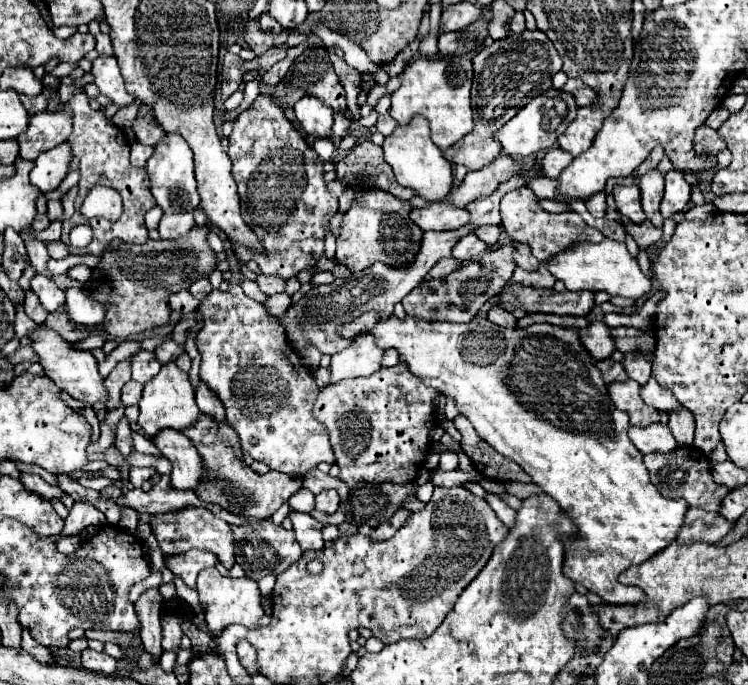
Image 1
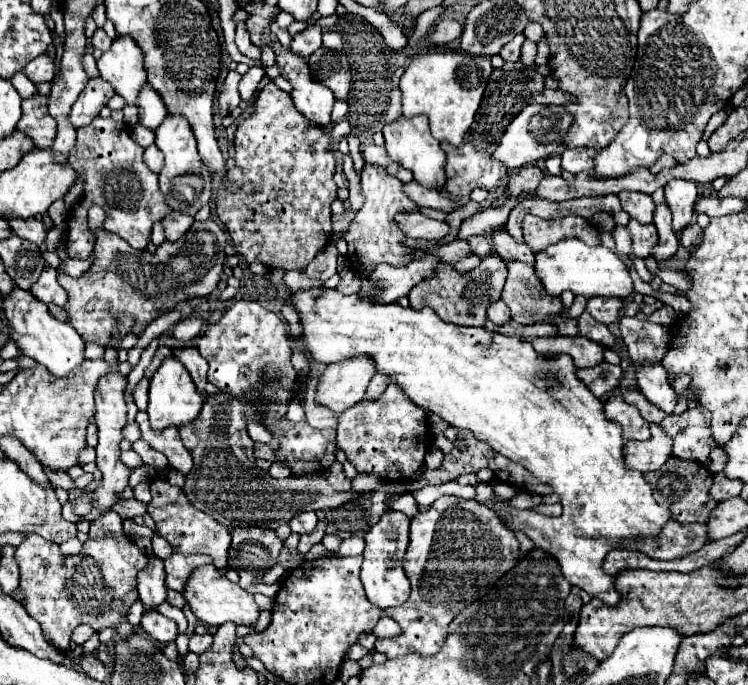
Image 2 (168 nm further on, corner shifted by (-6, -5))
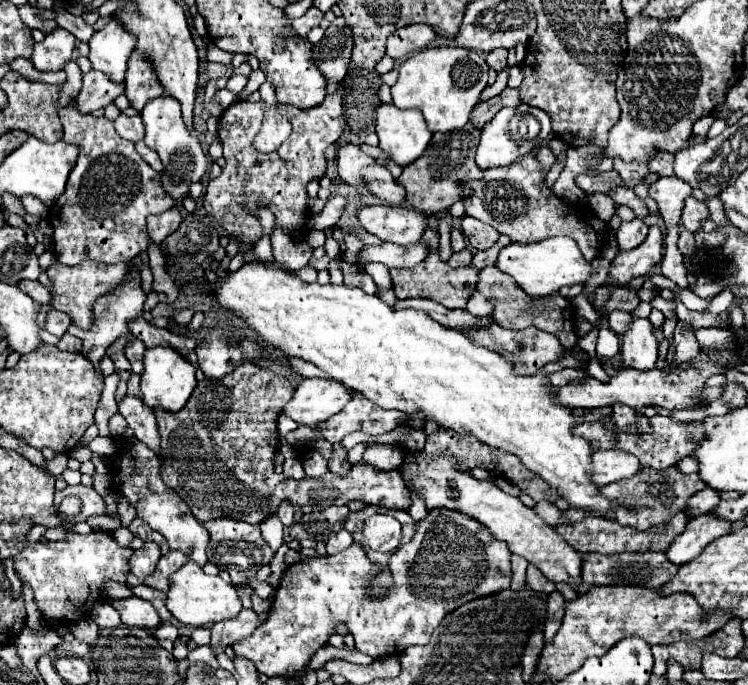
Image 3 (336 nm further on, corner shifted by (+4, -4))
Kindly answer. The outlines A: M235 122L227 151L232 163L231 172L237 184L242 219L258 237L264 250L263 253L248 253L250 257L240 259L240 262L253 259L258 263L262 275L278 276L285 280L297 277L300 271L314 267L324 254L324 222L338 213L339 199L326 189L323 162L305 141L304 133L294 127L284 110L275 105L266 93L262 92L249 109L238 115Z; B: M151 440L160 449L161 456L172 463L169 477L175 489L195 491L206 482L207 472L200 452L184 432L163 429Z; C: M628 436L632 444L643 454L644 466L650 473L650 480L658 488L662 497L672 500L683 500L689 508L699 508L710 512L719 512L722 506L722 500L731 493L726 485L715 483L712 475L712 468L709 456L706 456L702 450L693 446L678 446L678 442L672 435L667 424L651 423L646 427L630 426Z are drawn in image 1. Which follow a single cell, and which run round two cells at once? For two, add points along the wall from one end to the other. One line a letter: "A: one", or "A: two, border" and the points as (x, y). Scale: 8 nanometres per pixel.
A: one
B: one
C: two, border (678, 446), (669, 452), (649, 452), (643, 455)

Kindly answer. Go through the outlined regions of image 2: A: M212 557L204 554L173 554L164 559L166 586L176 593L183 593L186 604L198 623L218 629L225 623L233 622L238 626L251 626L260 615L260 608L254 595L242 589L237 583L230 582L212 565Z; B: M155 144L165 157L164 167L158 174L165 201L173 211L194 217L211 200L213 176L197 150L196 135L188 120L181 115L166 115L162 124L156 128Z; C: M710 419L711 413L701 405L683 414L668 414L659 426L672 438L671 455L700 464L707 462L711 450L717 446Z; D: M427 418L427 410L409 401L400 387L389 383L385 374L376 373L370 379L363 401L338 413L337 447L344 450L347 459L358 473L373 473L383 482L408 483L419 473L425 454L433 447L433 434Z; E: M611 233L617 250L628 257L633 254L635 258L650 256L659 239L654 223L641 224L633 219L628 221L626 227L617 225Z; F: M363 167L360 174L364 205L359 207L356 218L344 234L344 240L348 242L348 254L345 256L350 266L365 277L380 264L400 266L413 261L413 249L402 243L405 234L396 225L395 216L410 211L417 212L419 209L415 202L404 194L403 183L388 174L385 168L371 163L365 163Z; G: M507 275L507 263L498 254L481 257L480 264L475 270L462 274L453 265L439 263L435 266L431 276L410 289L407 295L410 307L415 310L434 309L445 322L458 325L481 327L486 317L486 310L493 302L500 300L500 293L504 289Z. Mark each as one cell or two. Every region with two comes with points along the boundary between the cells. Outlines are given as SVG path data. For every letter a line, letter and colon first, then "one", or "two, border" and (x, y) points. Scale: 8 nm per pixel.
A: two, border (210, 563), (207, 562), (199, 565), (190, 574), (183, 586), (183, 592)
B: one
C: one
D: two, border (389, 383), (375, 399), (363, 400)
E: two, border (625, 227), (630, 238), (632, 253)
F: one
G: one

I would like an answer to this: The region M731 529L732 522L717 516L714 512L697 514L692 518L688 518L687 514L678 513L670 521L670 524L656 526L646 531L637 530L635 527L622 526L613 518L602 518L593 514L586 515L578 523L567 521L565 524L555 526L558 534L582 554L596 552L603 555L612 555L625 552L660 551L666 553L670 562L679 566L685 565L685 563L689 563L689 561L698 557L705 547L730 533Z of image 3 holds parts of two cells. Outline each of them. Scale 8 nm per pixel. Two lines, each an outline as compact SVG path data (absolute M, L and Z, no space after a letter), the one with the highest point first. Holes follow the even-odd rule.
M714 512L697 514L689 518L682 536L674 538L672 546L665 551L666 557L676 565L685 565L698 557L710 543L730 533L731 529L732 522Z
M678 513L673 517L670 524L656 526L646 531L637 530L635 527L622 526L614 521L613 518L602 518L588 514L582 521L578 523L569 522L561 525L556 525L555 530L558 534L564 537L566 542L574 546L579 553L586 554L591 552L600 553L603 555L612 555L625 552L648 552L648 551L667 551L672 546L674 538L682 536L685 532L689 518L687 514Z

